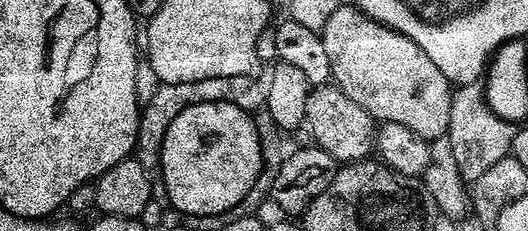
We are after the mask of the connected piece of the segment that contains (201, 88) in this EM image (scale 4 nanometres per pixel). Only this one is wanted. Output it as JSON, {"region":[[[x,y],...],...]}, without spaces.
{"region":[[[220,75],[216,79],[196,79],[192,83],[159,84],[156,95],[152,95],[152,99],[148,99],[148,103],[141,106],[138,115],[138,134],[132,157],[140,163],[140,167],[144,167],[150,180],[151,198],[157,204],[159,201],[164,207],[170,205],[168,191],[164,187],[162,178],[162,144],[164,135],[168,135],[168,127],[172,127],[172,119],[176,119],[176,115],[180,115],[180,111],[188,107],[217,101],[232,103],[251,115],[257,114],[257,109],[262,111],[266,108],[267,86],[262,81],[258,82],[256,78],[257,76],[254,75]]]}

